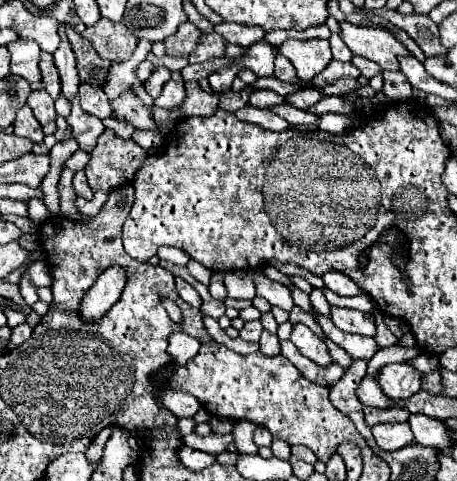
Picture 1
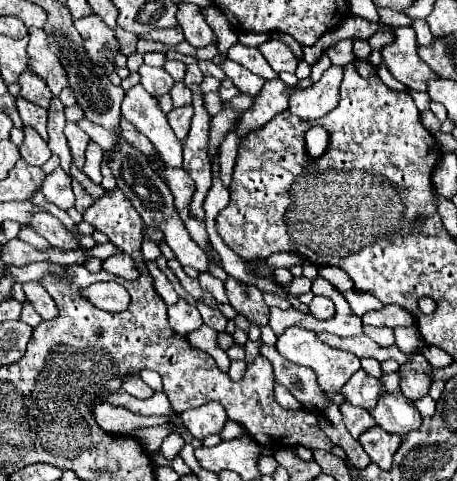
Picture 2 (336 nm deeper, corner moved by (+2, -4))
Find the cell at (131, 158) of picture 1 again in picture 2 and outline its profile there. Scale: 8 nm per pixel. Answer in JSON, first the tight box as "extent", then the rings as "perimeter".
{"extent":[73,181,95,213],"perimeter":[[[73,181],[73,193],[75,193],[75,197],[77,197],[75,209],[77,209],[79,213],[83,213],[85,209],[89,209],[89,207],[95,203],[95,199],[93,199],[93,197],[83,189],[83,185],[77,183],[77,181]]]}

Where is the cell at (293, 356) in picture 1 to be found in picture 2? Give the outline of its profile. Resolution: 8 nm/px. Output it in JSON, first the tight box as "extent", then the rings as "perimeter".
{"extent":[275,387,305,411],"perimeter":[[[275,387],[275,399],[277,399],[277,403],[281,405],[281,407],[285,407],[285,409],[293,409],[293,411],[303,411],[305,407],[285,389],[285,387]]]}

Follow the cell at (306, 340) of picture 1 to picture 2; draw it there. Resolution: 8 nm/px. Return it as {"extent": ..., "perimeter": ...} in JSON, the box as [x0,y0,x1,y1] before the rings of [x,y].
{"extent":[275,327,361,393],"perimeter":[[[287,327],[285,333],[277,337],[277,345],[275,347],[291,363],[311,367],[317,373],[317,383],[319,383],[319,387],[325,393],[339,393],[341,387],[347,383],[347,379],[351,379],[353,373],[361,369],[359,359],[355,355],[325,345],[323,341],[317,339],[317,335],[313,331],[307,331],[307,329],[301,329],[301,327]]]}

